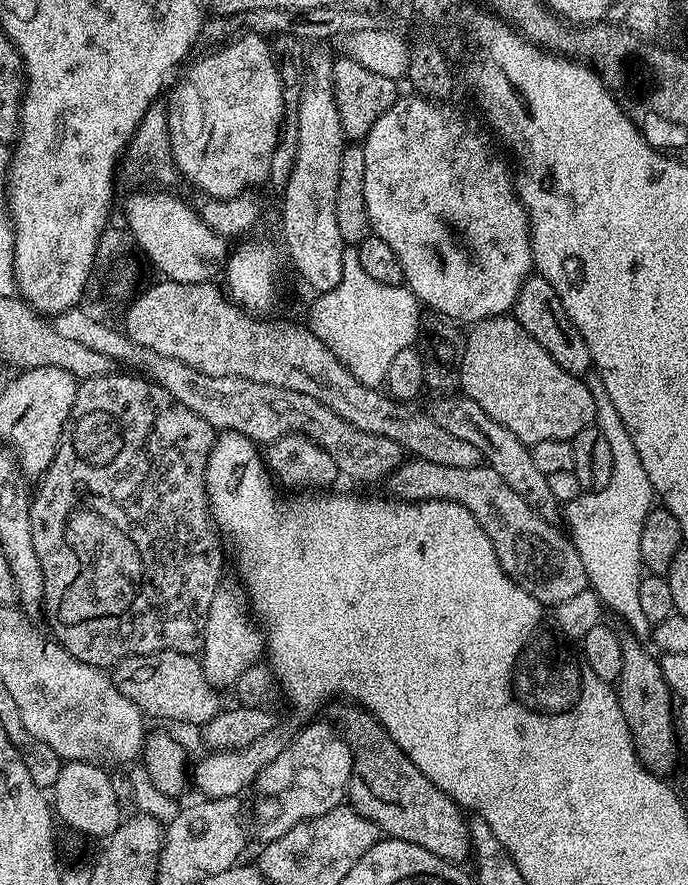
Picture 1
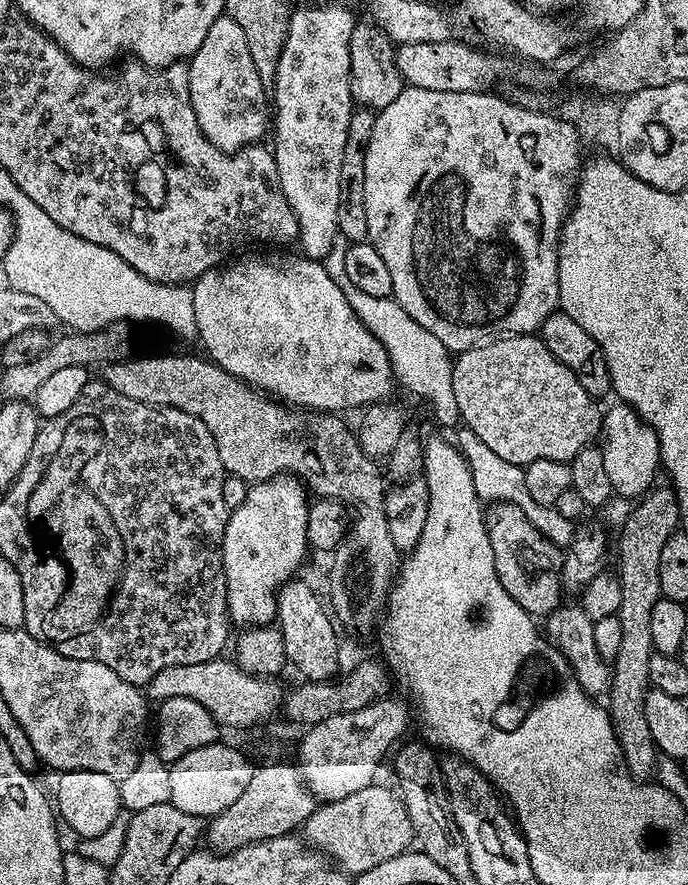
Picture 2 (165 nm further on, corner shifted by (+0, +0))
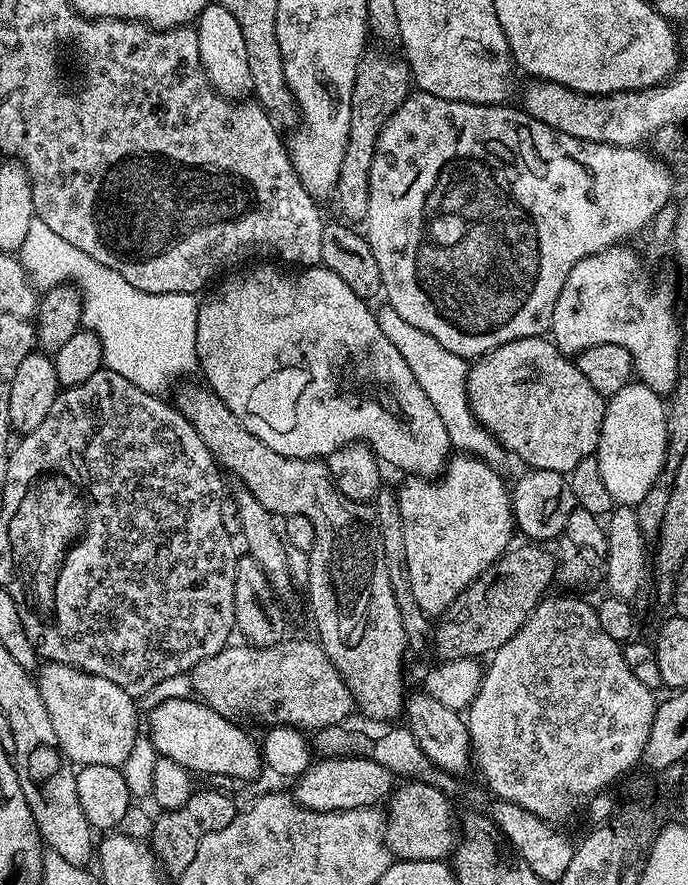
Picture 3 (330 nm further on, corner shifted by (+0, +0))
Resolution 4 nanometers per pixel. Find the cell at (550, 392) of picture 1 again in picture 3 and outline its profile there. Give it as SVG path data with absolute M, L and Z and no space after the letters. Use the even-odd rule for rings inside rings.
M531 336L530 338L522 338L514 342L506 342L502 346L498 346L494 351L487 352L487 354L479 357L469 367L468 401L472 407L473 414L478 418L478 422L500 443L500 447L505 453L513 452L524 463L524 466L527 466L529 469L541 468L542 470L554 470L555 472L567 474L574 470L574 466L578 466L578 462L582 462L582 458L595 453L598 446L599 431L602 430L606 400L605 397L598 394L598 390L594 390L594 386L590 386L590 382L586 382L586 377L582 375L582 370L578 370L576 363L569 359L569 357L567 360L559 351L563 352L551 339L544 336Z

